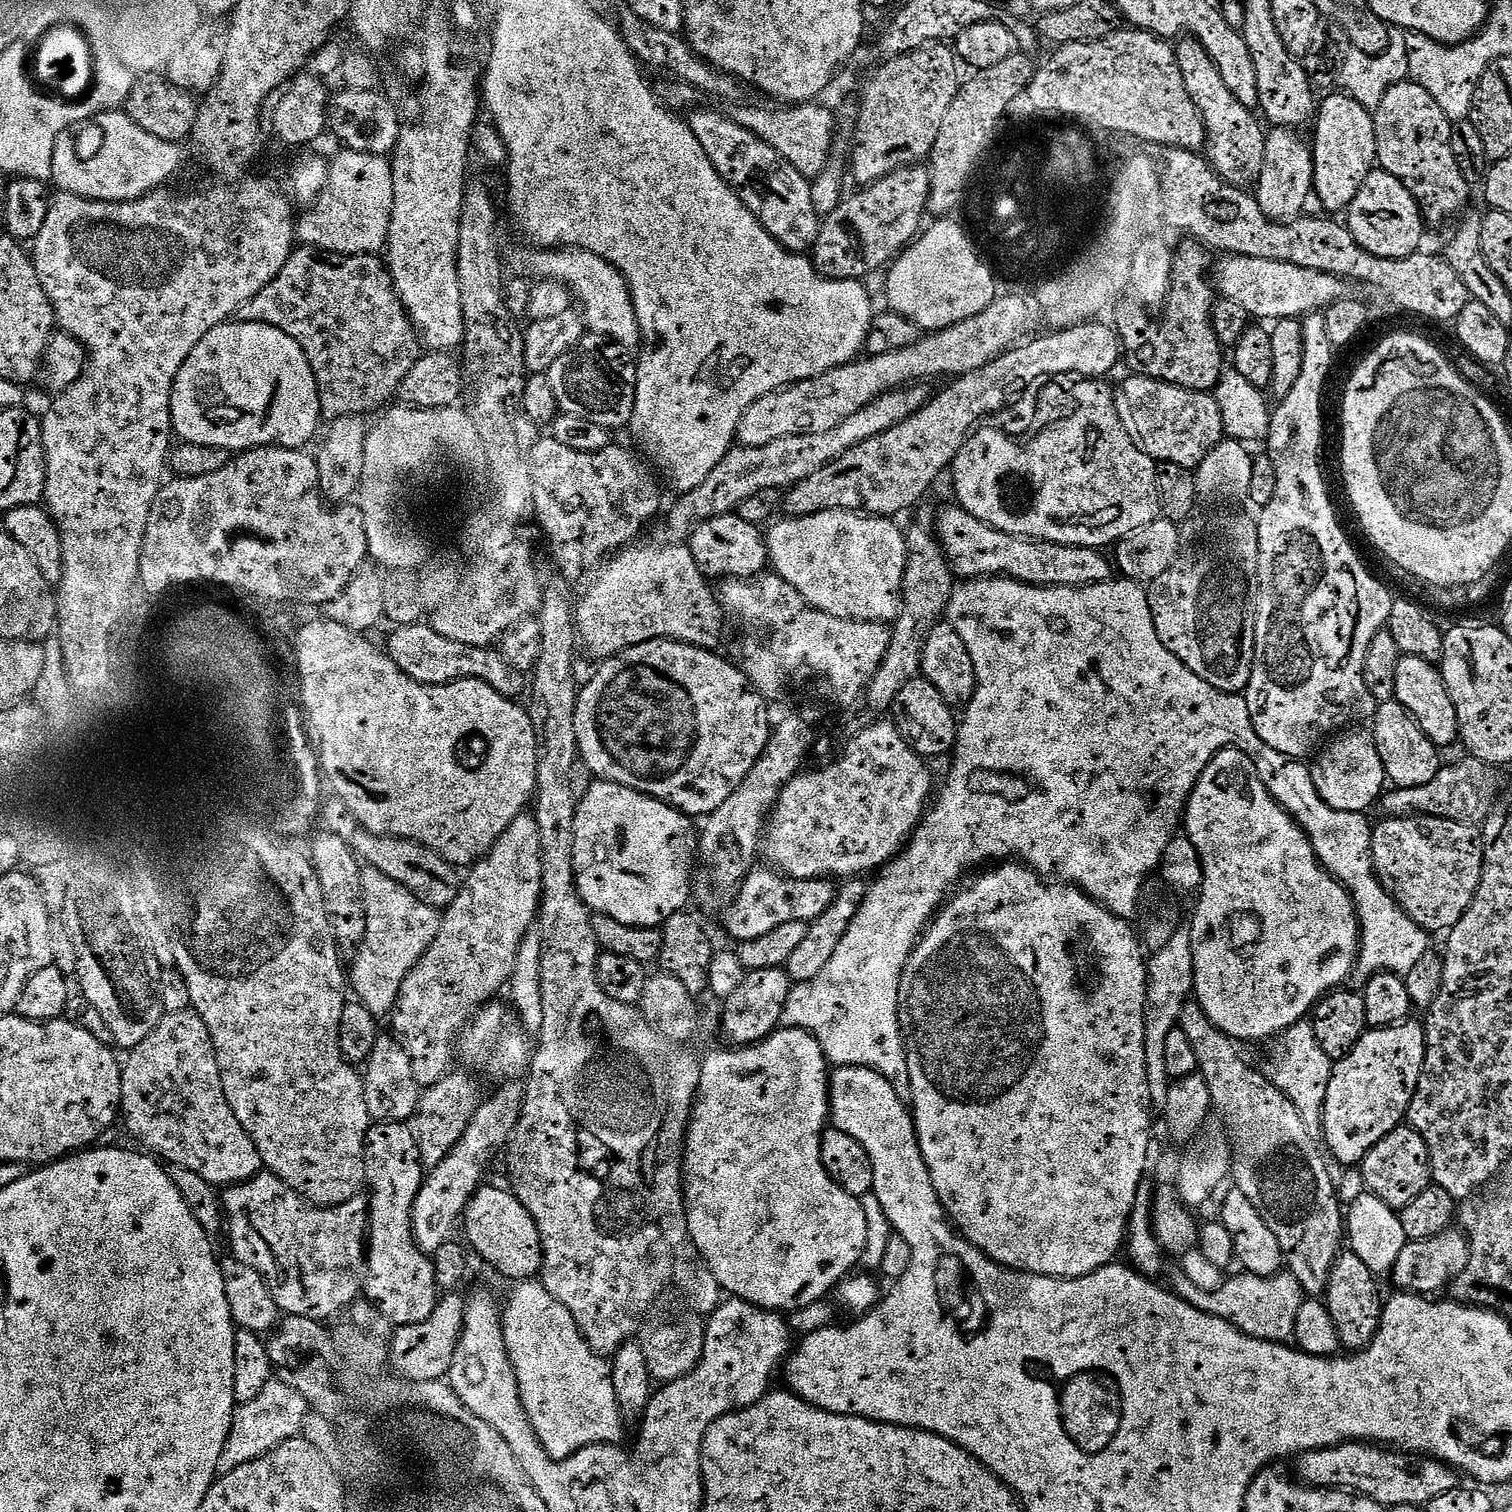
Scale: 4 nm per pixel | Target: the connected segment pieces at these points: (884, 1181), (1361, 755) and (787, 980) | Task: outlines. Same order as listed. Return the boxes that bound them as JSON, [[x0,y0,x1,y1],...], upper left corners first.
[[828,1064,945,1218],[1311,730,1386,813],[720,968,792,1046]]

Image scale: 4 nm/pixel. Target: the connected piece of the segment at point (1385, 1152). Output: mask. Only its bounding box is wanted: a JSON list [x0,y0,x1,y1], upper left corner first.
[1358,1126,1432,1210]

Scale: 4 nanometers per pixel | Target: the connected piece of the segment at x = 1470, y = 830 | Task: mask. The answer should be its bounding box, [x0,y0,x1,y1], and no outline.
[1370,816,1484,934]

